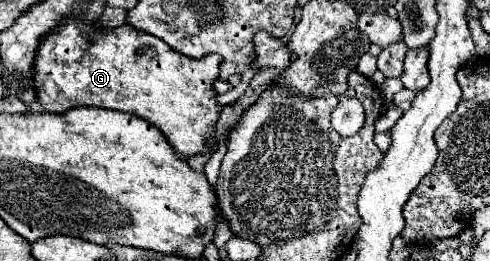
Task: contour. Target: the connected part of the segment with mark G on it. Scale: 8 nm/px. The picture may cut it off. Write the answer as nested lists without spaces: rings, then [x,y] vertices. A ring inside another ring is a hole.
[[[66,19],[66,23],[58,27],[58,31],[46,35],[46,39],[42,39],[40,43],[34,63],[34,79],[38,91],[36,95],[38,103],[48,113],[66,113],[74,107],[100,107],[142,117],[166,135],[176,153],[188,159],[192,155],[210,153],[212,147],[208,141],[214,141],[214,149],[218,149],[216,123],[220,119],[222,107],[216,103],[218,95],[214,91],[214,81],[220,77],[220,63],[222,59],[214,53],[202,59],[186,57],[174,51],[162,39],[152,37],[144,31],[136,31],[130,25],[122,25],[114,31],[104,31],[96,25],[82,25],[76,19]]]

